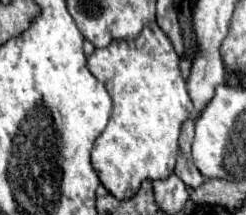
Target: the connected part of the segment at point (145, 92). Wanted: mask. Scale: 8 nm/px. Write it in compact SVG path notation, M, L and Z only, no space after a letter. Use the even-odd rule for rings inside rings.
M153 21L139 33L137 39L131 41L121 39L121 41L113 41L103 49L95 49L93 55L87 57L87 67L101 83L105 83L113 99L111 119L105 131L97 137L91 157L95 169L99 171L99 179L107 187L107 191L117 199L129 199L139 191L145 179L153 179L153 181L167 179L173 173L175 157L177 157L177 137L183 121L191 113L191 99L185 89L185 79L181 79L181 71L179 71L179 57L171 41Z

